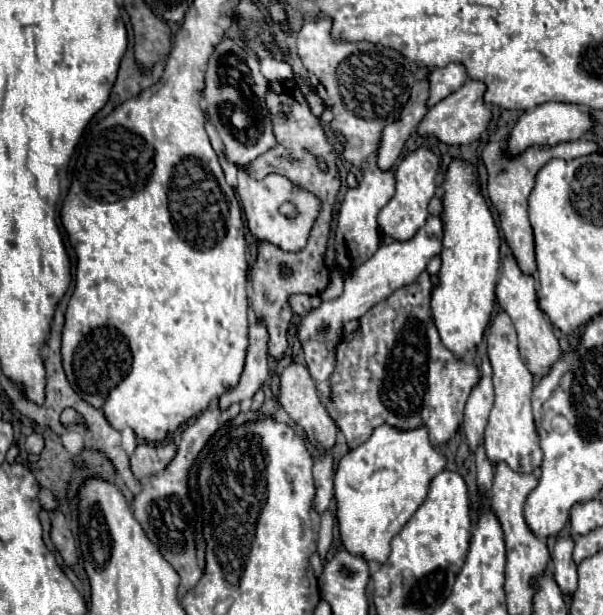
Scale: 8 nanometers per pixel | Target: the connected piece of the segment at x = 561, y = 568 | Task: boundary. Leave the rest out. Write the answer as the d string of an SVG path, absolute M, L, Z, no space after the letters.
M557 537L553 551L551 551L551 565L557 579L557 585L563 593L573 593L577 589L577 565L573 561L573 545L575 539L569 537Z

